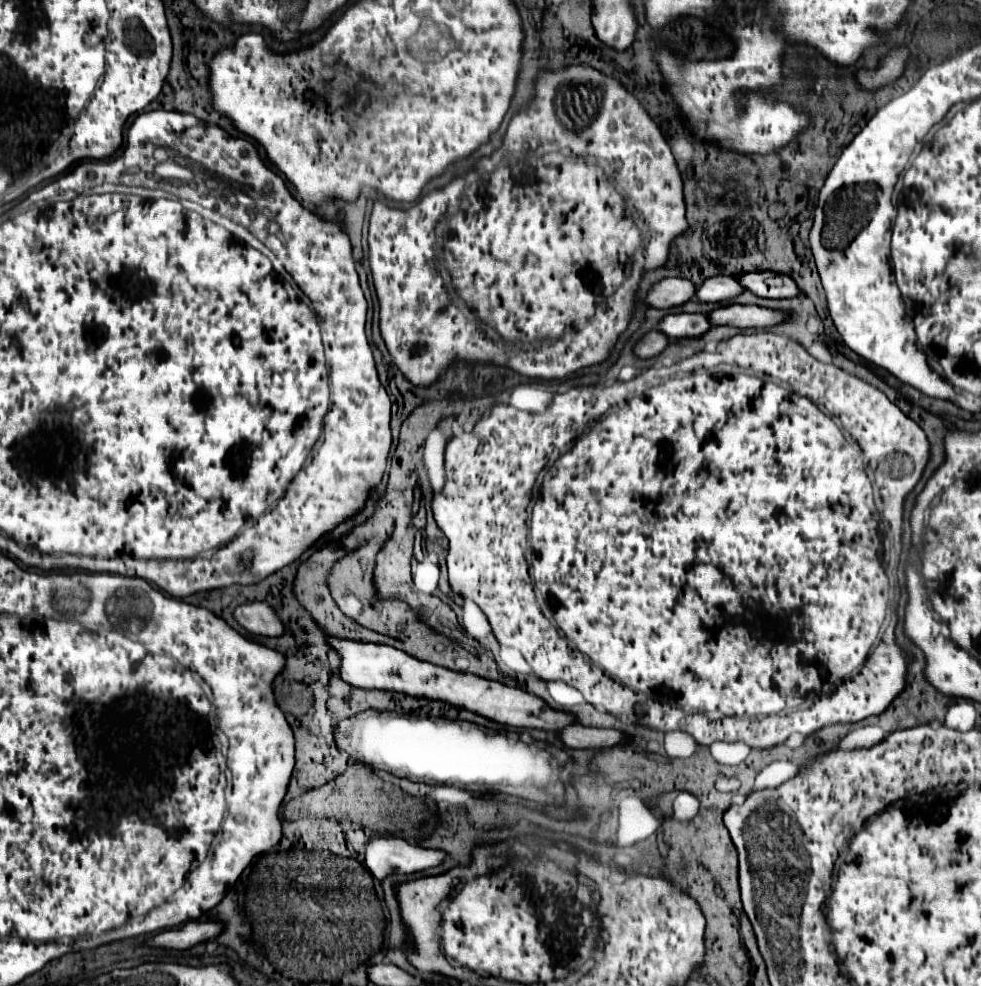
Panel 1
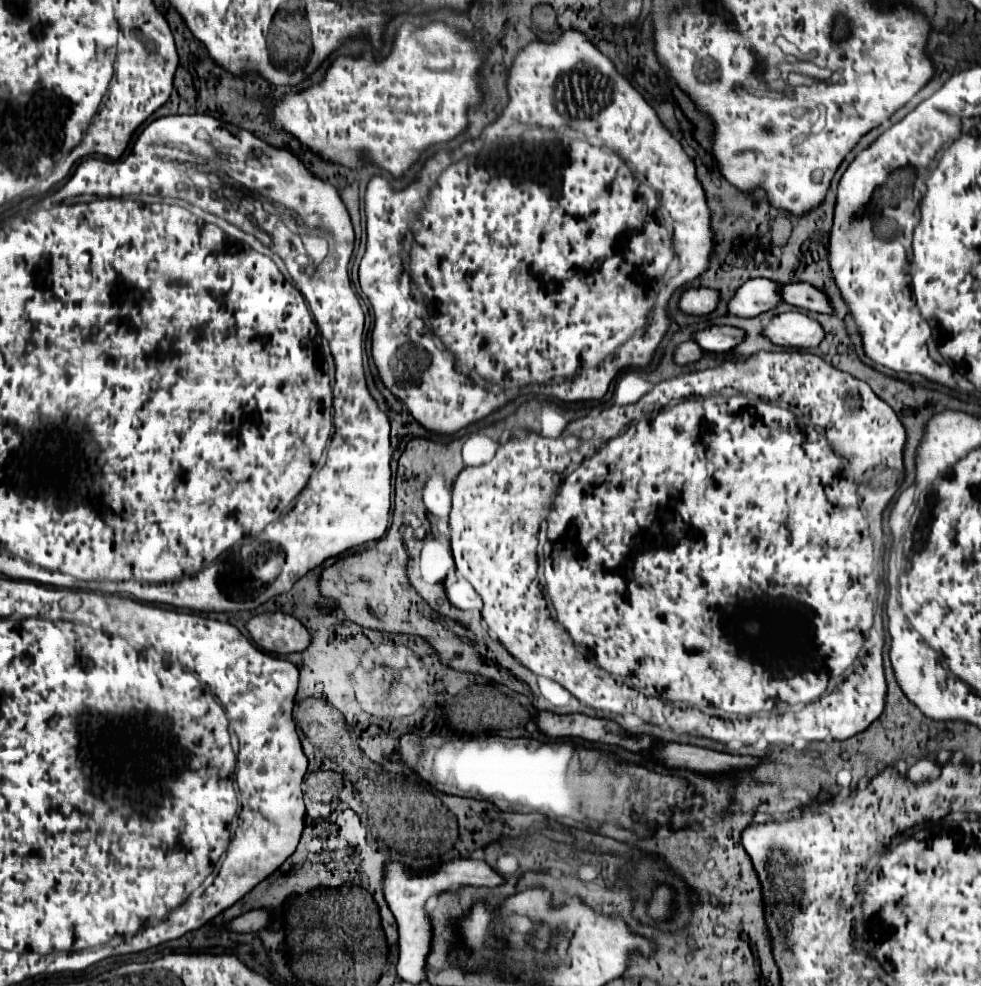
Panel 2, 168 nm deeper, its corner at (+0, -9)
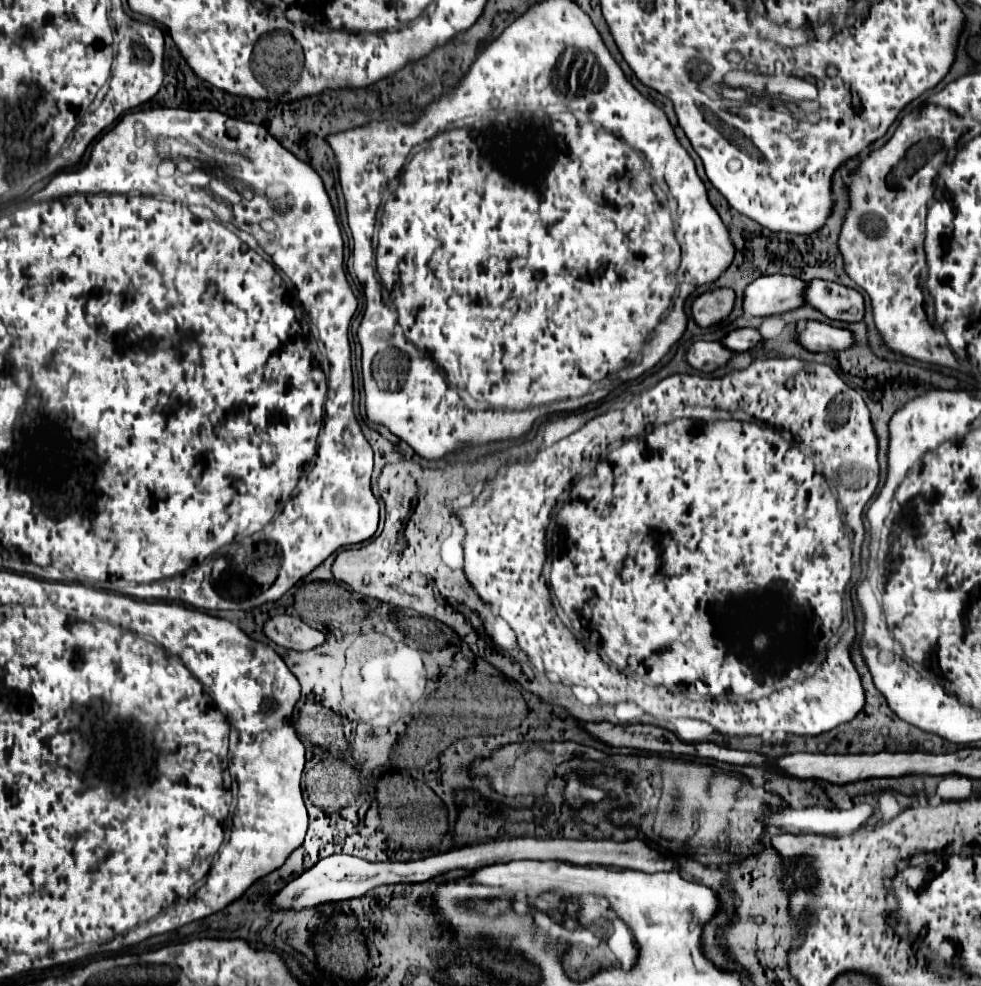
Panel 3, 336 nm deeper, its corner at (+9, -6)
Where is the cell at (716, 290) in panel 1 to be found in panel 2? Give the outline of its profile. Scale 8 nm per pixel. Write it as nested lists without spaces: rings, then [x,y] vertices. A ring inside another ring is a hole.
[[[754,278],[744,282],[728,300],[728,314],[754,318],[762,312],[772,310],[780,302],[778,288],[780,284],[766,278]]]

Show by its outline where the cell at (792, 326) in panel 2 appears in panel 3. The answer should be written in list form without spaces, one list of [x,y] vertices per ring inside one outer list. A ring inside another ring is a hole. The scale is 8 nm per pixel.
[[[809,321],[807,329],[799,335],[799,343],[809,351],[831,353],[831,351],[843,351],[853,347],[855,337],[849,329],[837,329],[825,323]]]

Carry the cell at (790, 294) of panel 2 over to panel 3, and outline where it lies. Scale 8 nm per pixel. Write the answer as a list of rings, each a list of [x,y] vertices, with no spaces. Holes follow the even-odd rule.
[[[811,281],[807,287],[807,303],[829,319],[845,323],[863,321],[865,317],[863,295],[833,281]]]

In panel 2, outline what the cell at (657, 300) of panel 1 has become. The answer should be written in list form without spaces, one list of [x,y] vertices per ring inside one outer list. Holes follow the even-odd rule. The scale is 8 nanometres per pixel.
[[[690,288],[682,292],[678,300],[678,308],[684,314],[694,314],[694,316],[710,314],[716,308],[716,304],[718,304],[718,292],[710,288]]]

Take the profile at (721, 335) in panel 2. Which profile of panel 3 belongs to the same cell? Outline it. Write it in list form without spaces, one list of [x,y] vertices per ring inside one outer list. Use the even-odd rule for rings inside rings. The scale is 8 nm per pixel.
[[[737,329],[737,331],[731,331],[723,339],[723,345],[729,347],[731,351],[741,351],[743,353],[743,351],[751,351],[761,341],[763,341],[763,337],[757,329]]]

